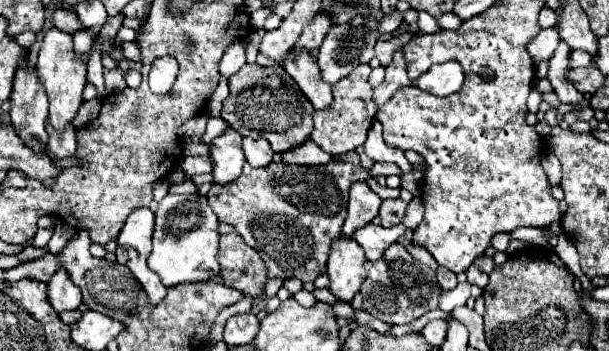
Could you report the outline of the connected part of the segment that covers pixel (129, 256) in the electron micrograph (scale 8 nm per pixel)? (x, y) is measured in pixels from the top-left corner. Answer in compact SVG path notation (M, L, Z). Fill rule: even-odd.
M134 210L118 236L116 262L128 266L146 290L150 302L158 304L166 294L166 286L146 264L146 256L152 250L152 230L154 220L144 216L142 210Z

